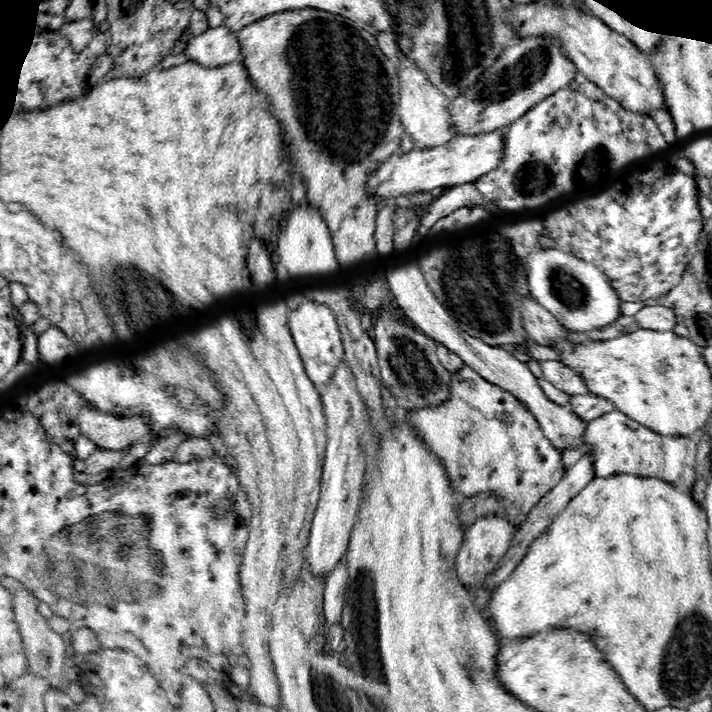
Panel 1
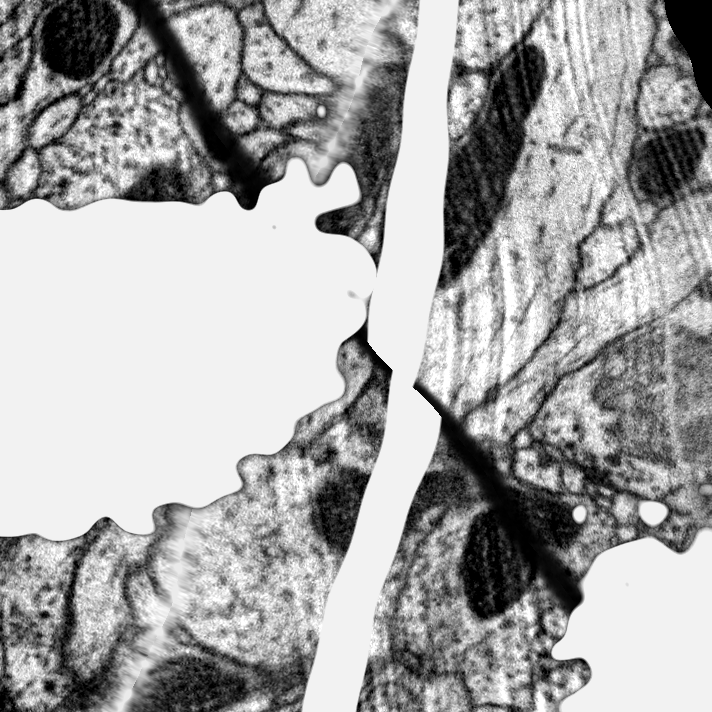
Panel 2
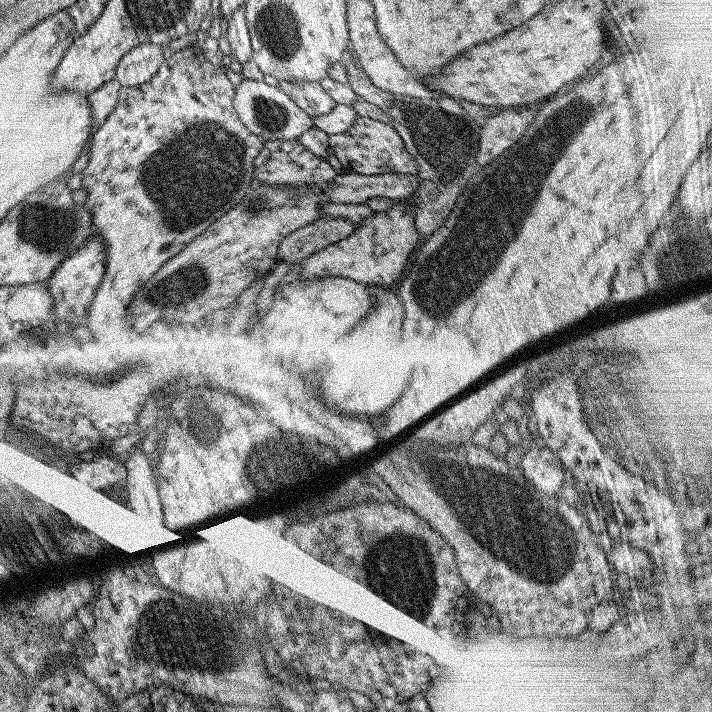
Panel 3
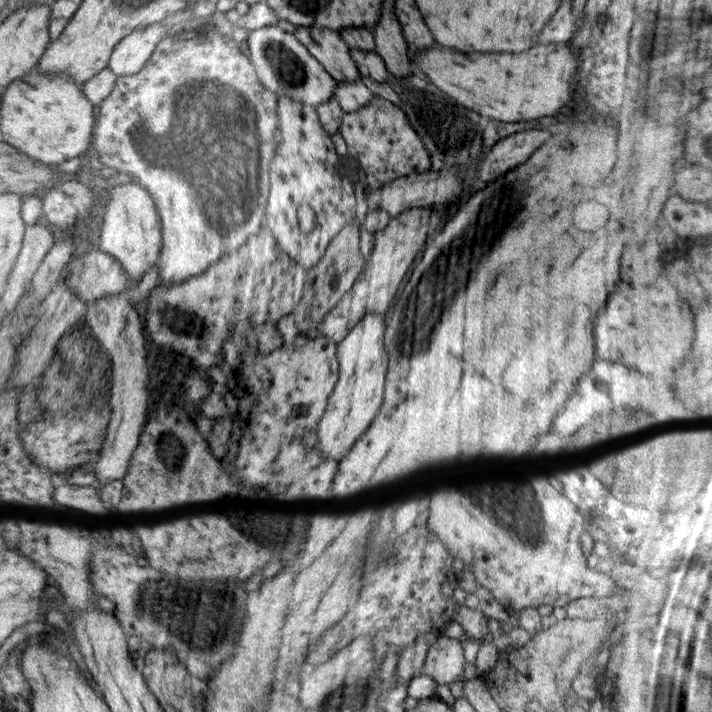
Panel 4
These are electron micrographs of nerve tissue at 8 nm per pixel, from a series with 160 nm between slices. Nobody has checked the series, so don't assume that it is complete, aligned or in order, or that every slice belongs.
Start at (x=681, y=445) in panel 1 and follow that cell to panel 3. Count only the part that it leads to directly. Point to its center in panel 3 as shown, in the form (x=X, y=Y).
(x=379, y=65)

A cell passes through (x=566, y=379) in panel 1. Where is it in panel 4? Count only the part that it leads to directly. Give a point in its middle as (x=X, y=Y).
(x=328, y=48)

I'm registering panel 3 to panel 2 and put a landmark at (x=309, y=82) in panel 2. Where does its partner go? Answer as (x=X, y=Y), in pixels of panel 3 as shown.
(x=401, y=91)

